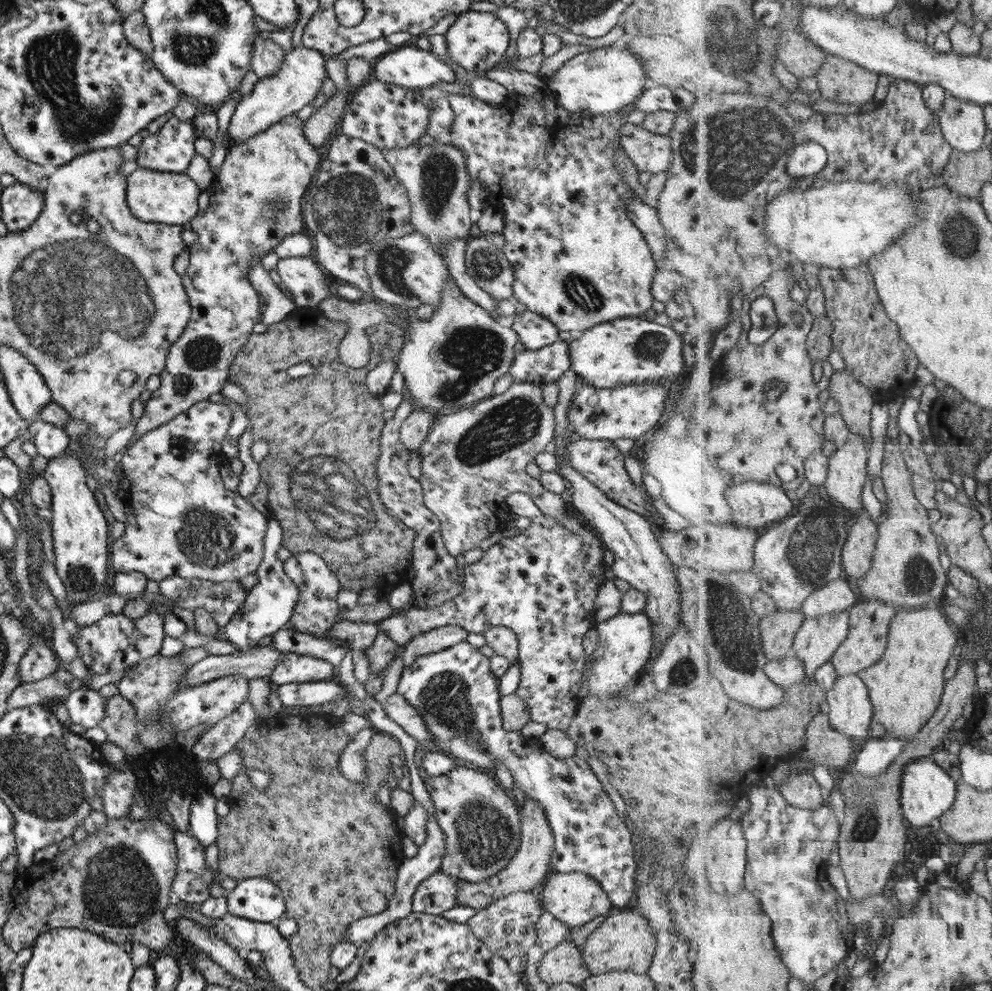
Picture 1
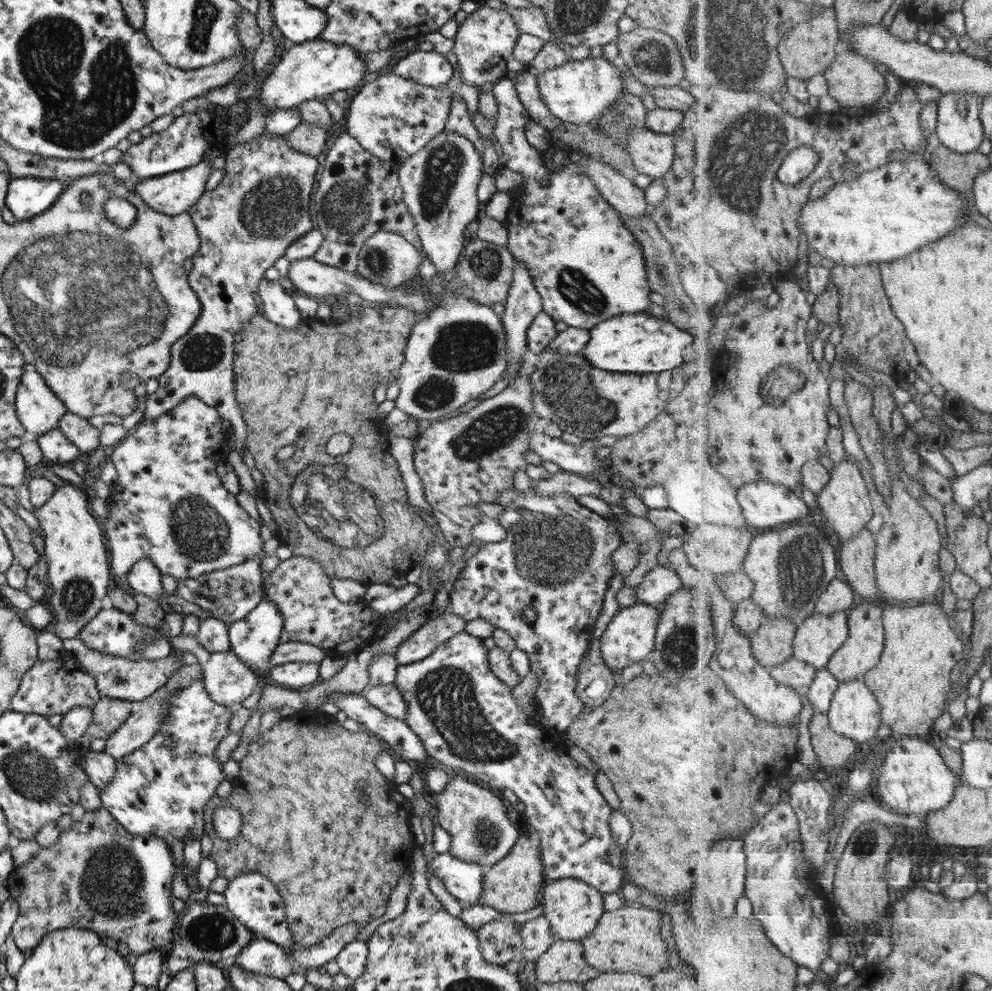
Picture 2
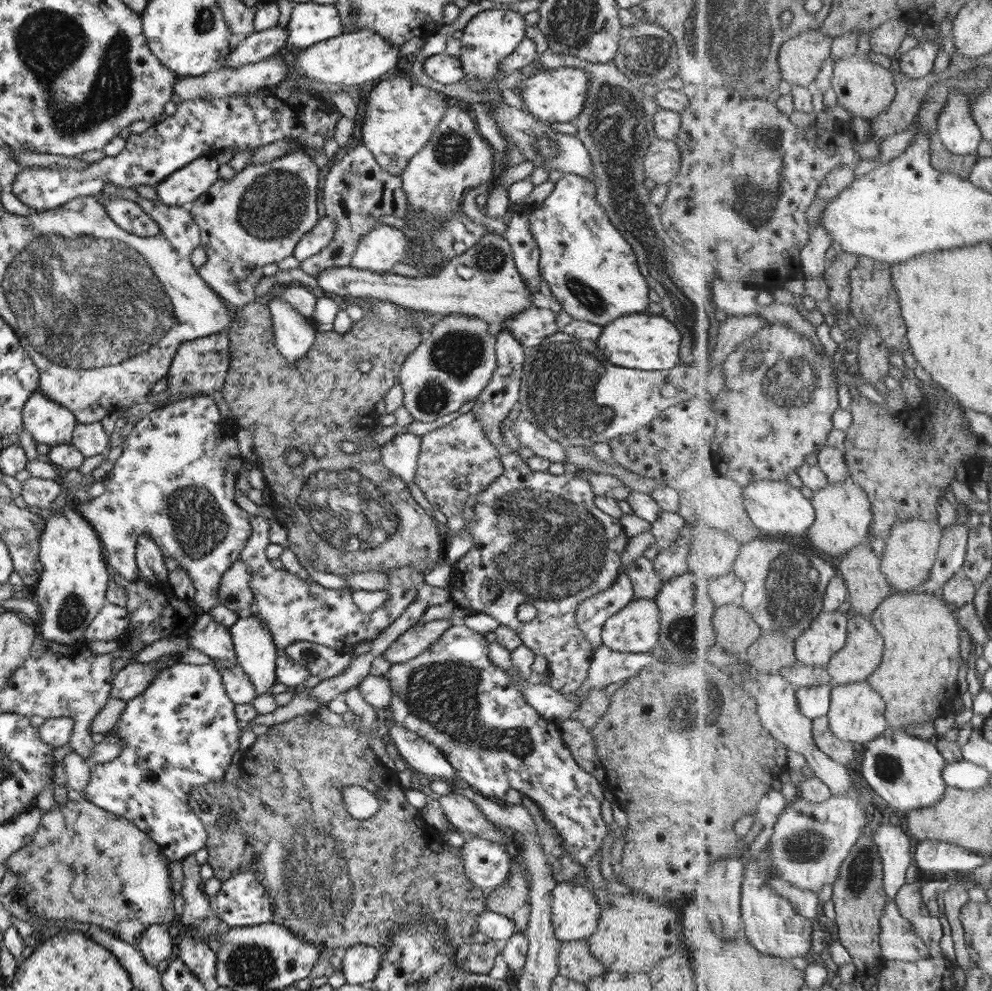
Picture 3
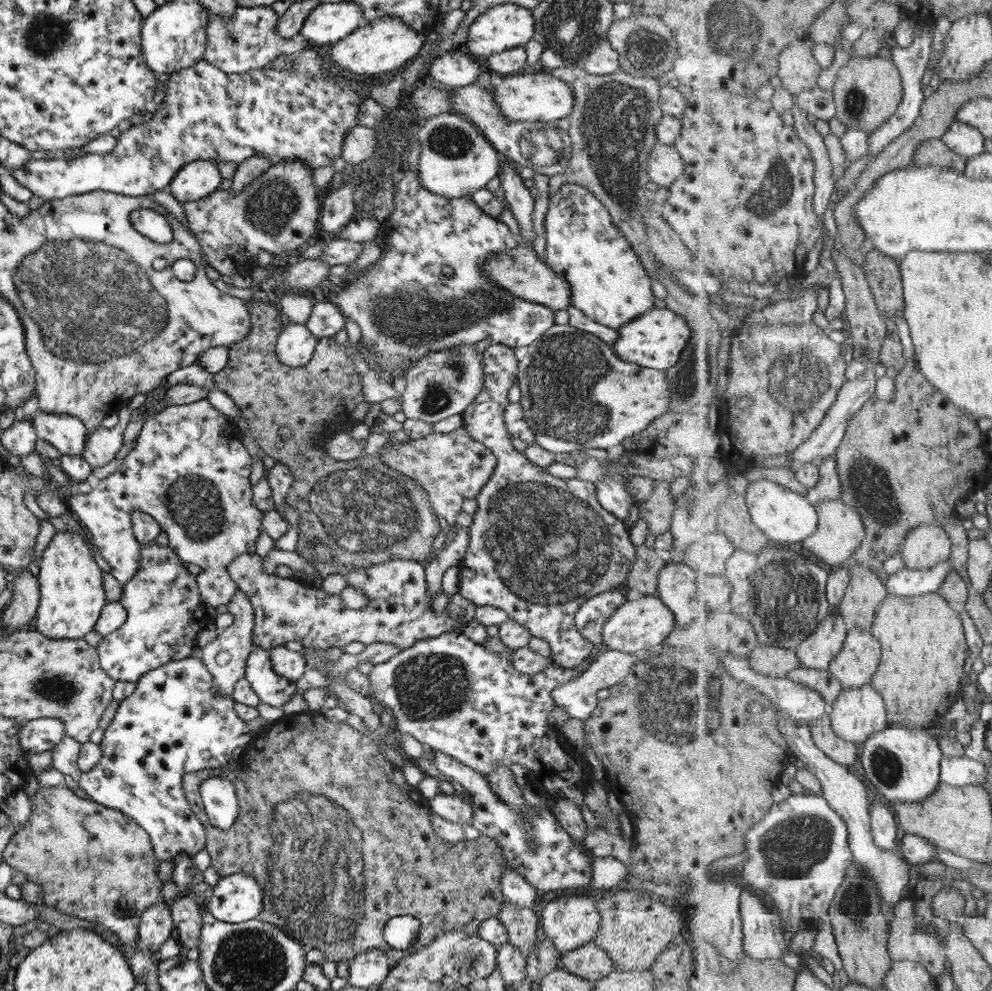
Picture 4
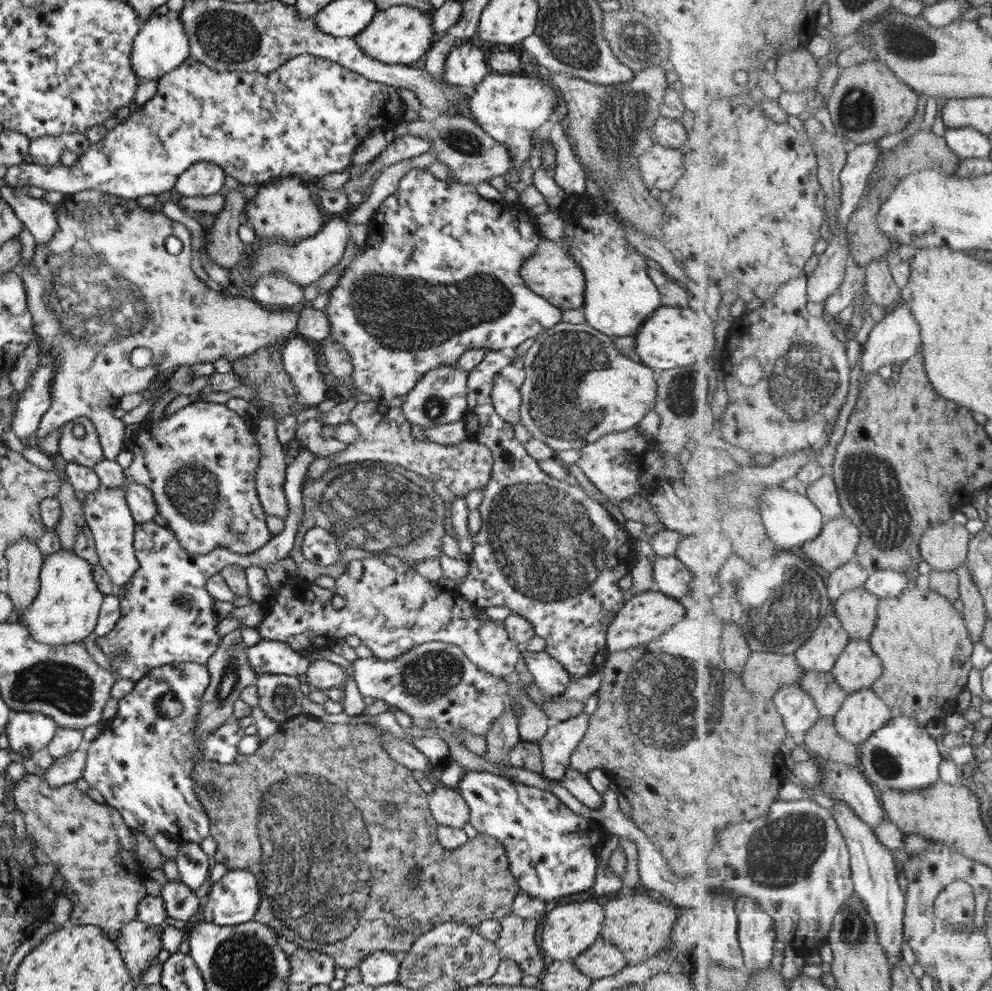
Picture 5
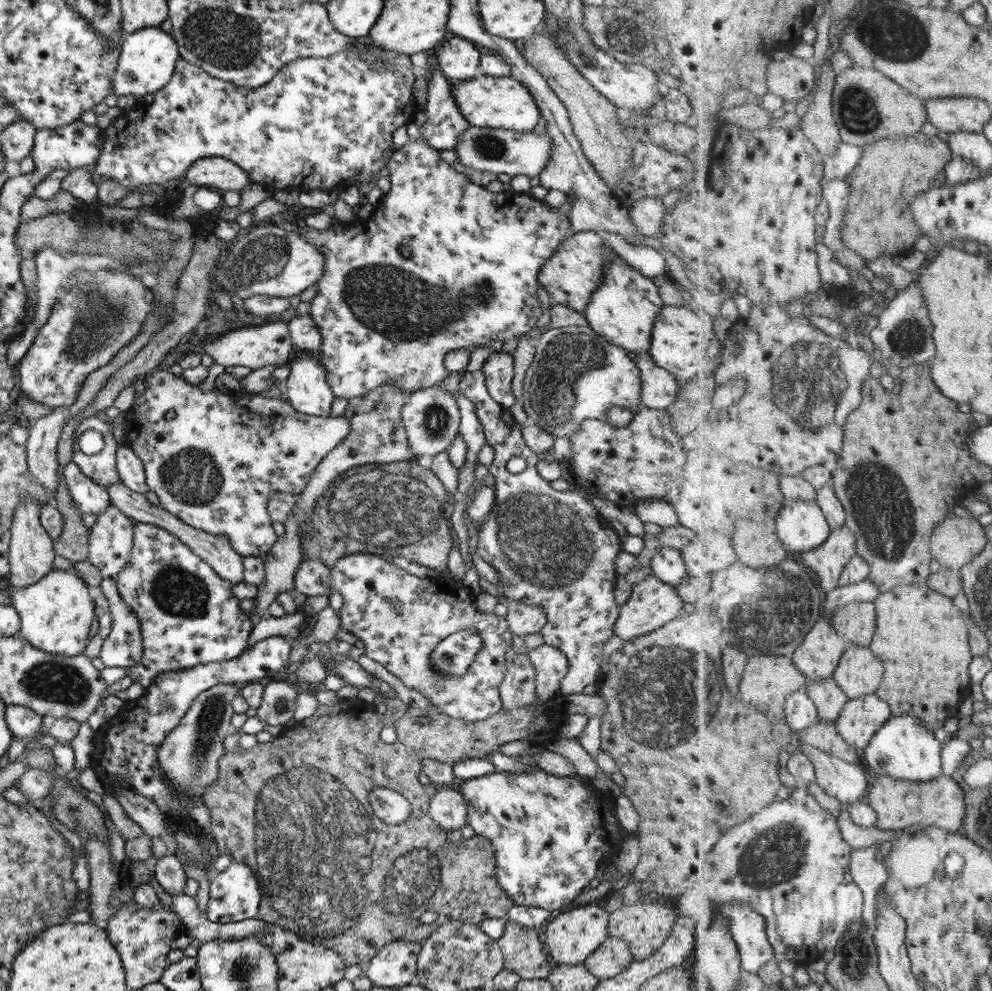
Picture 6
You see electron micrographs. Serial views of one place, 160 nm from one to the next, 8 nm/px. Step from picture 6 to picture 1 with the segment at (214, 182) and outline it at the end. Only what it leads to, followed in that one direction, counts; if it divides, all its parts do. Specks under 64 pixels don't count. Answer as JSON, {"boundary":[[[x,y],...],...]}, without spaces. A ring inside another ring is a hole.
{"boundary":[[[136,167],[126,176],[125,202],[137,220],[186,225],[198,212],[199,188],[185,173],[159,172]]]}

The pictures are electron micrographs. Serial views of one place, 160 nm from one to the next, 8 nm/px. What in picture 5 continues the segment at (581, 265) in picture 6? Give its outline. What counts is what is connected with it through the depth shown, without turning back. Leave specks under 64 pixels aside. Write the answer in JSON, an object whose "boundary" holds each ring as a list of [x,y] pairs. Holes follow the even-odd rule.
{"boundary":[[[566,238],[539,241],[537,252],[533,252],[520,266],[519,274],[523,284],[531,291],[544,298],[549,304],[560,310],[580,309],[582,306],[584,278],[578,264],[569,255]]]}

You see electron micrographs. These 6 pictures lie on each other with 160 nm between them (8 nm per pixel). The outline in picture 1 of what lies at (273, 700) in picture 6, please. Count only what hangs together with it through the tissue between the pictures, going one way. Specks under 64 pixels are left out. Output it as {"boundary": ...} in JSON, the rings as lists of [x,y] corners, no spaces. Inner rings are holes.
{"boundary":[[[271,516],[266,518],[265,535],[263,535],[264,555],[254,572],[257,584],[247,592],[247,598],[238,611],[223,625],[225,638],[233,643],[239,651],[253,649],[258,642],[270,637],[274,632],[283,628],[283,624],[289,620],[295,606],[295,600],[299,597],[297,586],[283,572],[281,562],[275,557],[275,552],[280,548],[282,529],[279,523]]]}

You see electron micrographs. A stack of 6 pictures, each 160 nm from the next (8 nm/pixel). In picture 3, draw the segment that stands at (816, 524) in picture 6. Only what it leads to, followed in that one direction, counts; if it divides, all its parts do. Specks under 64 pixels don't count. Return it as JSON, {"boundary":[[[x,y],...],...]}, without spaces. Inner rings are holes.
{"boundary":[[[785,480],[750,482],[745,486],[745,507],[753,523],[757,528],[761,528],[763,536],[800,535],[802,532],[808,532],[816,520],[816,509],[813,507],[812,499],[805,498],[800,488],[793,488]]]}

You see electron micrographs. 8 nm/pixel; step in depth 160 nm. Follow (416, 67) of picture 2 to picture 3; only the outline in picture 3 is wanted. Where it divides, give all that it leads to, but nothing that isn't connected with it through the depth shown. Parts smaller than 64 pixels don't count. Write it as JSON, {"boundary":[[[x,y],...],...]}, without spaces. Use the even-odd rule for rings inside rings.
{"boundary":[[[439,53],[425,57],[421,63],[424,76],[439,84],[453,84],[463,78],[463,71],[458,57]]]}

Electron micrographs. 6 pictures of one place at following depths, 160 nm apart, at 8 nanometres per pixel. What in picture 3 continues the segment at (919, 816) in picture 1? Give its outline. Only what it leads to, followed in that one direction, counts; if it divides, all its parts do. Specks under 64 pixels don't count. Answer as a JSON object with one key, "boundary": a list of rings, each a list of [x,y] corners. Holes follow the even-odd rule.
{"boundary":[[[891,731],[867,743],[858,765],[870,788],[882,797],[893,810],[905,813],[932,807],[944,799],[948,784],[944,779],[947,760],[937,744],[917,738],[908,731]]]}

